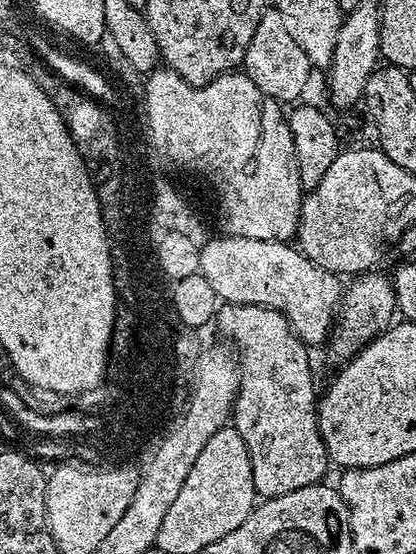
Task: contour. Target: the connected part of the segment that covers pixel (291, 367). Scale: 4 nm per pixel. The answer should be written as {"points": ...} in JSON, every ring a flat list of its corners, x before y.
{"points":[[224,304,216,311,214,326,217,326,234,345,240,349,240,387,232,406,231,425,241,434,249,450,253,468,253,484,261,499,286,496,298,488,315,486,325,481,324,473,330,467,328,450,320,438,316,420,318,386,312,379,312,362,308,359,309,347,294,333,292,325,278,311,265,306,250,304]]}

